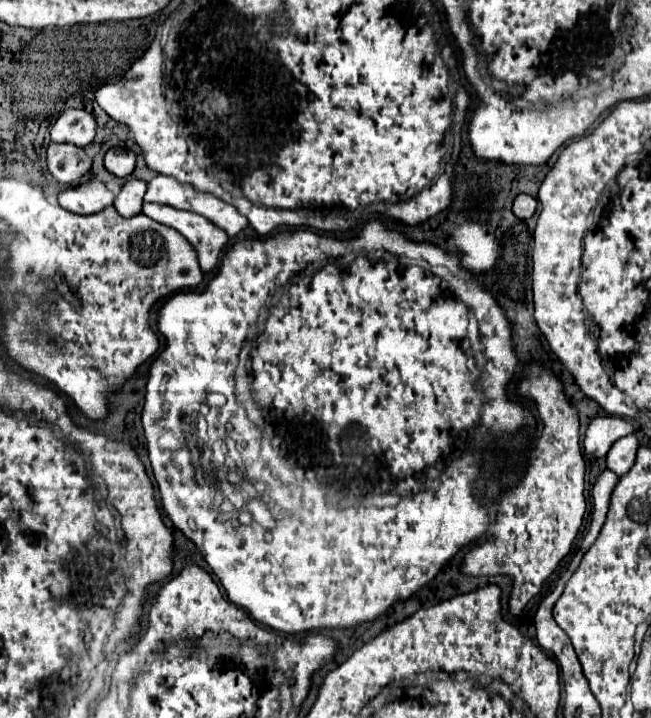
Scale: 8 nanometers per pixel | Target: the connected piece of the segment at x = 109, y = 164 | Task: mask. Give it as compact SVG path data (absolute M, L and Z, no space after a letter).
M114 147L106 153L104 157L104 167L120 177L120 179L126 179L128 175L132 175L134 171L134 163L136 163L136 155L130 151L130 149L120 149L120 147Z

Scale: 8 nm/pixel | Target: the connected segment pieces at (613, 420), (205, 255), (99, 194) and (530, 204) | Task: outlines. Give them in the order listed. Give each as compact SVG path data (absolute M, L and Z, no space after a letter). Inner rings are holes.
M594 417L586 429L584 453L590 457L606 457L612 443L632 431L632 423L622 417Z
M144 203L142 213L156 219L158 223L164 223L164 225L176 229L178 233L182 233L196 247L198 255L202 255L202 257L198 257L198 261L200 261L200 267L204 273L212 271L216 267L218 255L220 255L222 247L228 243L228 235L224 229L214 225L204 215L168 207L162 203Z
M92 179L76 189L62 191L58 195L58 203L72 213L90 215L114 205L114 193L104 183Z
M518 195L516 201L514 201L512 211L518 219L530 219L536 211L536 199L532 199L530 195Z

